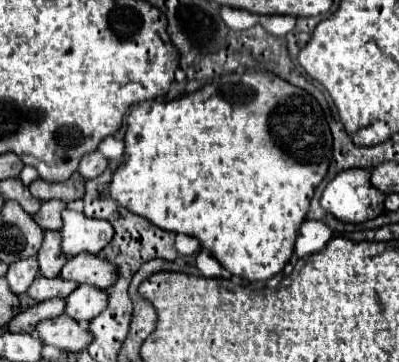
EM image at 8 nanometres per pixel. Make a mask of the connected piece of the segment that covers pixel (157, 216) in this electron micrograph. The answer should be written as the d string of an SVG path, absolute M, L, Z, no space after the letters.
M233 72L171 102L129 110L125 154L113 174L111 196L123 208L145 216L163 230L195 236L229 272L247 280L267 280L291 260L299 226L331 158L333 136L319 102L311 94L273 72Z

